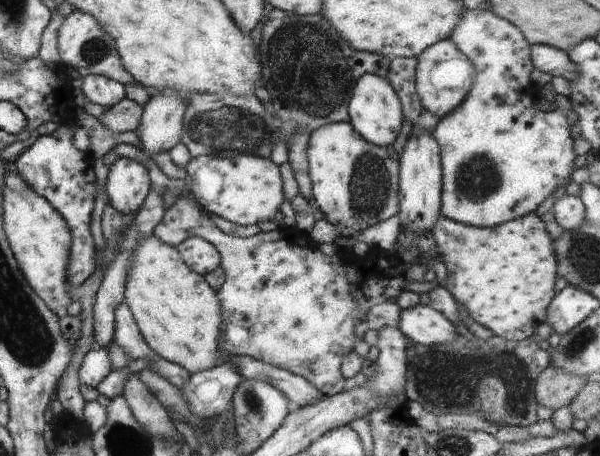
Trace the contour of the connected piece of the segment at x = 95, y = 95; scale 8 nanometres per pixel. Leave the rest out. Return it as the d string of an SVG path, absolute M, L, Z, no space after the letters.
M100 75L83 77L82 91L88 101L100 107L114 107L118 101L126 98L126 90L121 83Z

